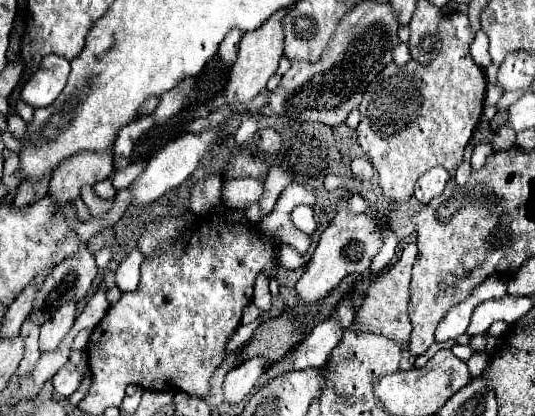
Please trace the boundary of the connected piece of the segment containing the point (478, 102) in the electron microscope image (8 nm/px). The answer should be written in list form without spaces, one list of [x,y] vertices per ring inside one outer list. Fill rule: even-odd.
[[[442,32],[442,50],[430,64],[420,64],[416,60],[406,62],[404,66],[388,64],[388,68],[368,86],[364,100],[360,104],[360,126],[358,126],[358,142],[362,150],[370,156],[372,164],[378,168],[380,186],[384,196],[392,202],[404,202],[412,196],[416,180],[434,166],[444,166],[450,174],[462,162],[464,148],[474,132],[476,122],[482,116],[484,92],[486,92],[486,76],[482,68],[470,56],[470,44],[474,40],[474,32]]]

